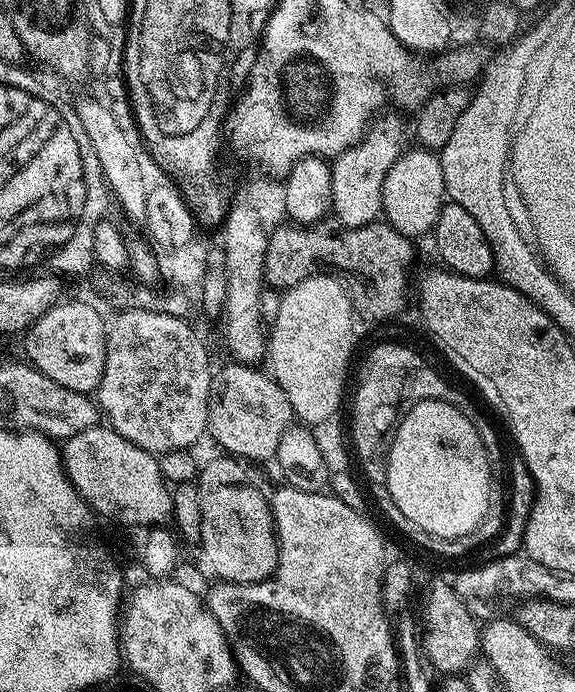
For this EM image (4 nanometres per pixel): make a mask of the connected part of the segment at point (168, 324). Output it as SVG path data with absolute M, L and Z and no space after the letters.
M147 307L125 310L106 328L106 362L94 399L106 421L122 438L142 446L153 454L170 450L191 449L208 431L208 399L213 365L208 365L208 352L200 336L180 316L149 312Z

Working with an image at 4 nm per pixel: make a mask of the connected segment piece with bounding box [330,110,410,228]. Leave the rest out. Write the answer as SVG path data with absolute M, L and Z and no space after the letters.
M391 111L377 115L358 143L350 146L331 161L332 207L330 212L347 227L365 228L368 224L377 223L384 206L382 188L386 182L386 174L390 174L390 166L398 162L402 146L409 143L407 142L410 140L409 129L408 132L404 129L404 120L400 117L403 115L399 111Z

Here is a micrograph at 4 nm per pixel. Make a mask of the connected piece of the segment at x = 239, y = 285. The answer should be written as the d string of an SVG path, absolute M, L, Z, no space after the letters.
M233 203L224 219L222 245L226 254L226 294L222 321L224 340L232 351L231 359L238 364L259 365L266 356L266 330L260 314L260 295L266 290L264 263L269 240L269 229L264 228L251 203Z

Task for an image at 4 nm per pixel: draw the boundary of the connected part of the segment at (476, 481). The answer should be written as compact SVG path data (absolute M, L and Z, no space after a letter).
M424 400L409 407L399 417L394 435L386 448L387 488L398 510L421 527L428 535L453 540L470 534L486 514L492 494L493 464L488 460L488 448L482 442L479 427L464 413L463 407L441 400Z

